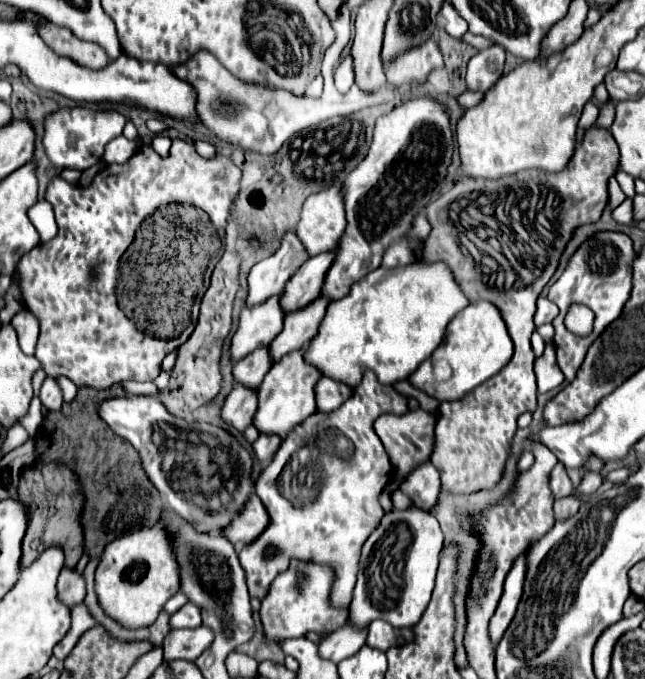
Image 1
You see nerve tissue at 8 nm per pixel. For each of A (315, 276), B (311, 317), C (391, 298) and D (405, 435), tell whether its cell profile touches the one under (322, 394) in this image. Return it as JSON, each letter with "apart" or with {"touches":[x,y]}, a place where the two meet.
{"A":"apart","B":"apart","C":{"touches":[338,381]},"D":"apart"}

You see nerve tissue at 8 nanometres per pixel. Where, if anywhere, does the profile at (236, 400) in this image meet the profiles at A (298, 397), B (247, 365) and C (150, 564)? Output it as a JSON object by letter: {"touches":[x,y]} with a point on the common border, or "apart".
{"A":{"touches":[256,407]},"B":{"touches":[247,387]},"C":"apart"}

